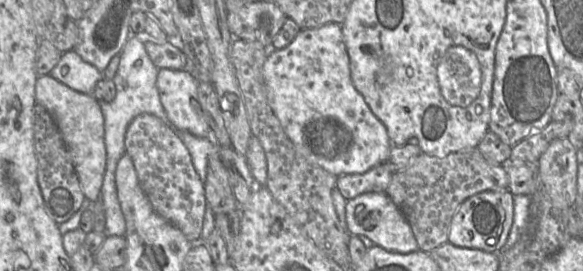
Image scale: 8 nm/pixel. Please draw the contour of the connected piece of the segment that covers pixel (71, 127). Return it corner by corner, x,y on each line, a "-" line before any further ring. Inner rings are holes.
40,75
35,84
36,102
45,107
54,118
71,156
86,200
100,200
106,168
104,141
104,117
98,101
84,93
71,89
52,76

